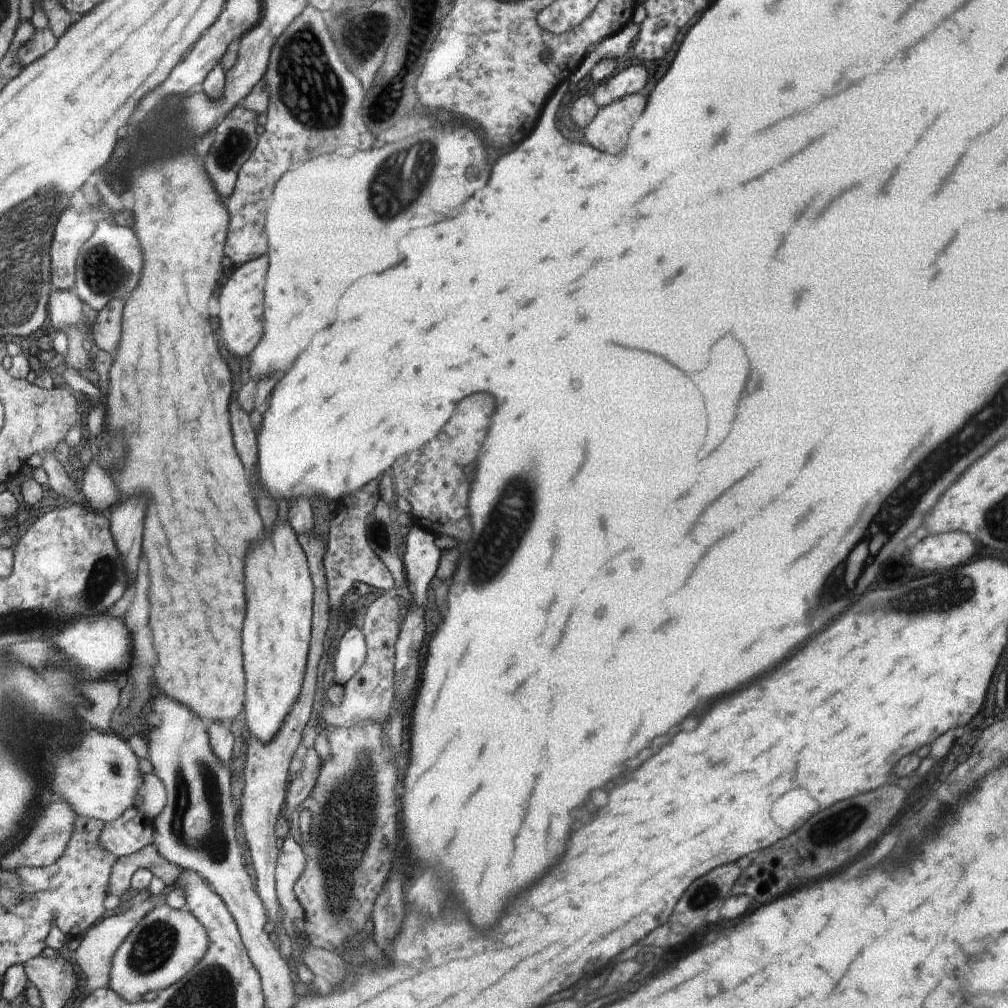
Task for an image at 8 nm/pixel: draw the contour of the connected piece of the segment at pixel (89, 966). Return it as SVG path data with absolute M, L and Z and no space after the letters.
M144 900L144 902L140 902L140 904L134 904L125 912L104 918L104 920L96 924L95 927L90 928L86 935L81 937L80 946L77 946L77 949L72 953L71 961L77 962L78 966L82 969L82 974L86 976L86 990L88 990L88 992L108 986L112 955L119 949L119 946L129 935L129 932L132 932L136 924L153 908L154 903L150 902L150 900Z

